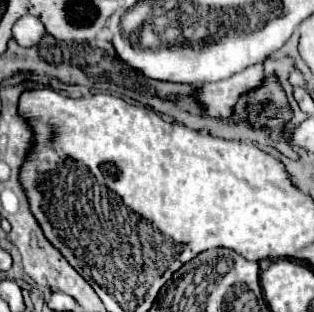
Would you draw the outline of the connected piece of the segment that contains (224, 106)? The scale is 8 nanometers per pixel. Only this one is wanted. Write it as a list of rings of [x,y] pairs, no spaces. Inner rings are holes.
[[[251,65],[245,71],[235,73],[225,81],[199,87],[197,97],[207,107],[209,115],[229,117],[233,113],[233,107],[235,107],[239,95],[259,87],[259,83],[263,81],[263,75],[265,73],[263,73],[261,65]]]

